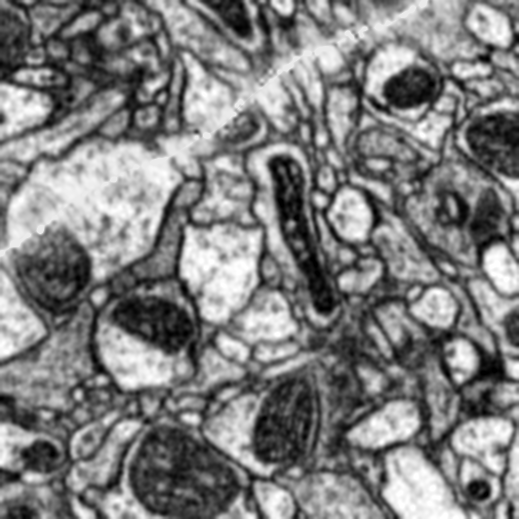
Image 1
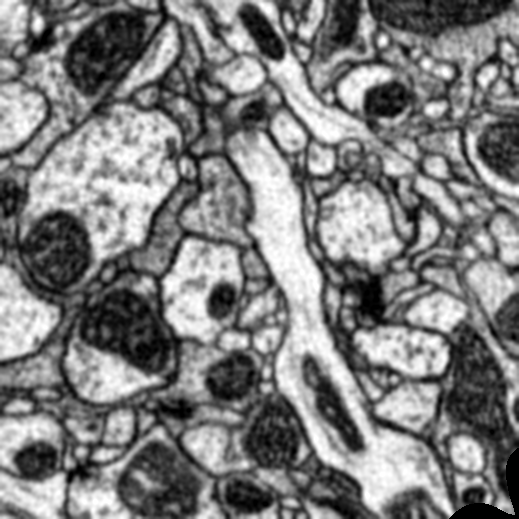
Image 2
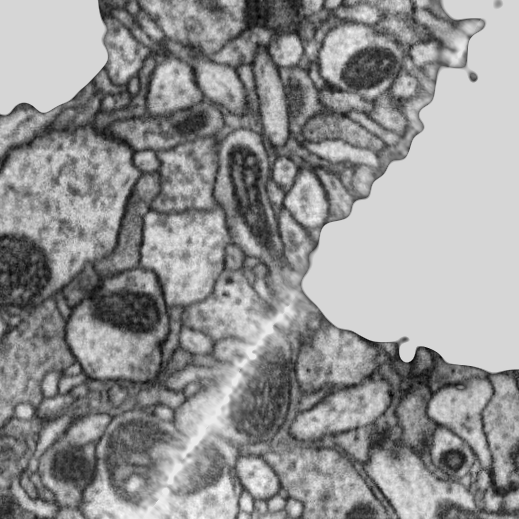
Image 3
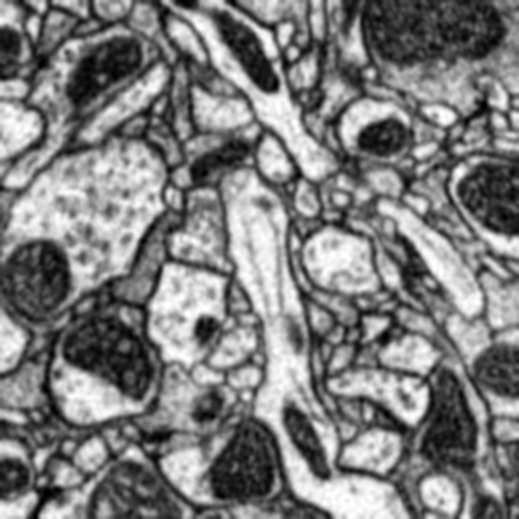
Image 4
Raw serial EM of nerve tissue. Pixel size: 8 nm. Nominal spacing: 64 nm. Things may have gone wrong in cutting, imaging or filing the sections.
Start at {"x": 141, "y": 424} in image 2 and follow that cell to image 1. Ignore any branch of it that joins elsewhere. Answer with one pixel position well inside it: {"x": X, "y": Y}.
{"x": 151, "y": 405}

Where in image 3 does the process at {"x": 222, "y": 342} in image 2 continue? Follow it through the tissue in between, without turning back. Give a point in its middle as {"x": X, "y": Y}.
{"x": 193, "y": 342}

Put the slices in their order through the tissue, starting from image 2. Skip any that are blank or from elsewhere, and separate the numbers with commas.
2, 4, 1, 3

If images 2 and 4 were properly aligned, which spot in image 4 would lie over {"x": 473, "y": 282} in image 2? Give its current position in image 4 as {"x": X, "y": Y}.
{"x": 454, "y": 326}

